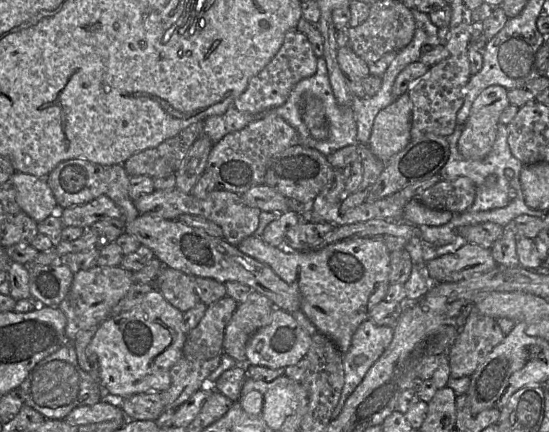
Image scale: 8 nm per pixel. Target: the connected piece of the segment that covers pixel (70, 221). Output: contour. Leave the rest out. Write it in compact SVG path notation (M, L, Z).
M101 195L86 204L64 208L59 212L64 227L89 228L104 218L123 217L119 207L106 195Z

